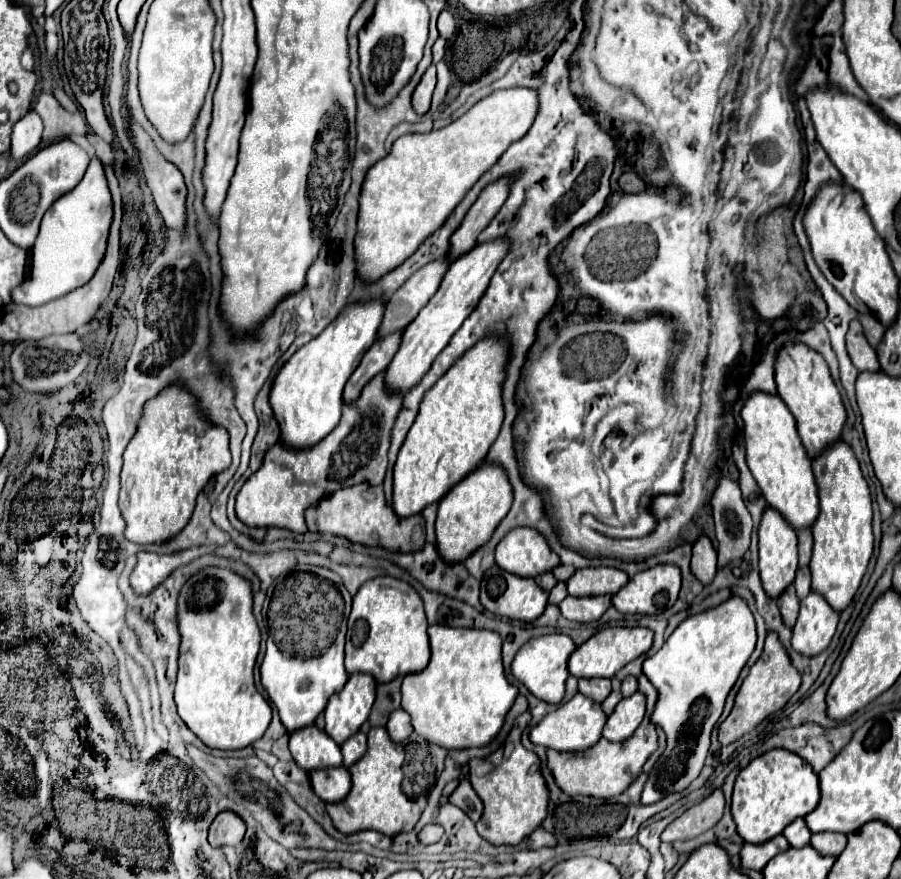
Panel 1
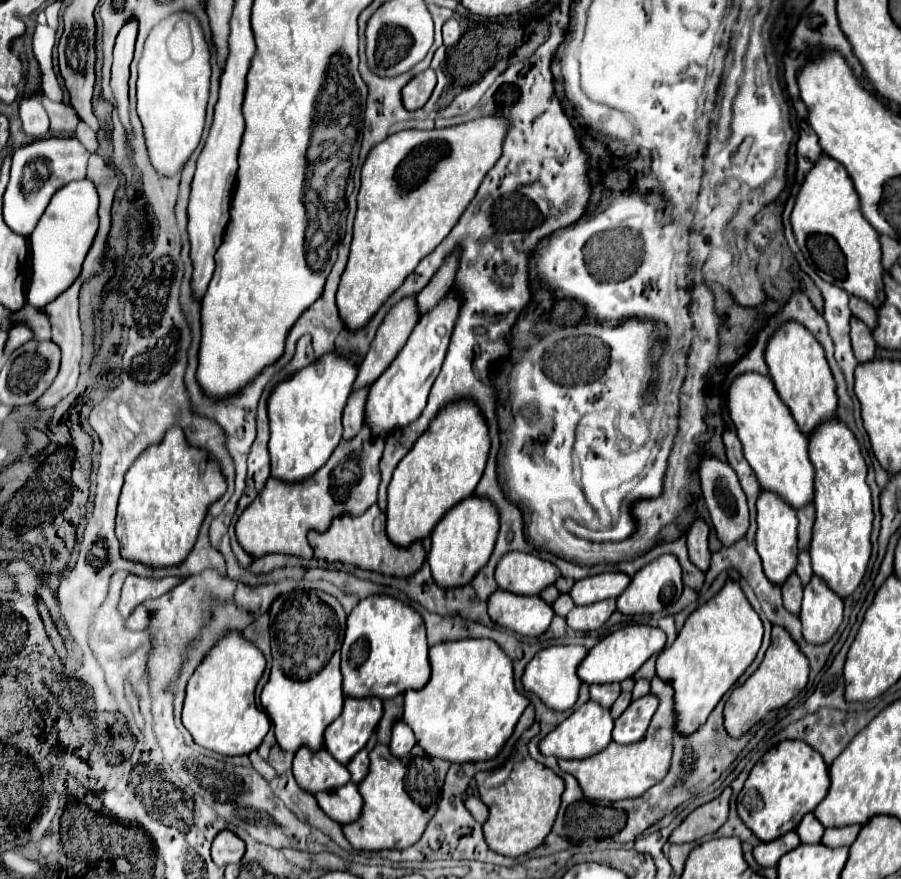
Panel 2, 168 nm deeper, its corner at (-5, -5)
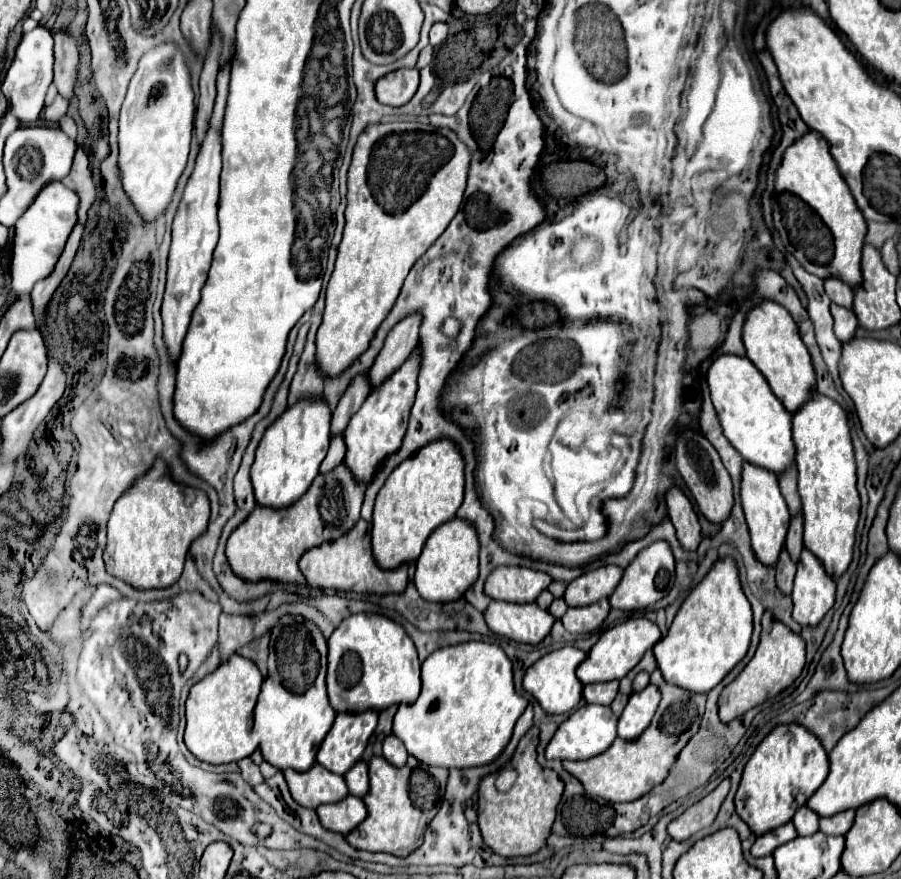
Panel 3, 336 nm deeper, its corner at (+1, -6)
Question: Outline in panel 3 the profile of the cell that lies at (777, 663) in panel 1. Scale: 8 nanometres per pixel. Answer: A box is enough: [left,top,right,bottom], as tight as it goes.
[719,611,805,723]

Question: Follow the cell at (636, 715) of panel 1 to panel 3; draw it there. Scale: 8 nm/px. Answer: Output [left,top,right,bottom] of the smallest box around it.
[617,683,661,739]

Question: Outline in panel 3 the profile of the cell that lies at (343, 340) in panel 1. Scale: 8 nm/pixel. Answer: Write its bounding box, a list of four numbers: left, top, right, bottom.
[251,399,331,509]

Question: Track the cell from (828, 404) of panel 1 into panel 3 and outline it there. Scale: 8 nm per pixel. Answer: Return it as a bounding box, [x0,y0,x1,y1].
[743,299,815,413]

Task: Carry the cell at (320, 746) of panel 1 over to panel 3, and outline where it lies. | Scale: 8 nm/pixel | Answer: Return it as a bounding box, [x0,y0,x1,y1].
[285,765,349,809]

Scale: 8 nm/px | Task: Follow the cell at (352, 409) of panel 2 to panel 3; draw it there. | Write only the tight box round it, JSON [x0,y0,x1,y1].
[319,435,345,473]

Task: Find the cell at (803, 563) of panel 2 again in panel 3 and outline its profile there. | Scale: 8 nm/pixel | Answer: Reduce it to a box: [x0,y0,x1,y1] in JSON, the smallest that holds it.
[785,513,803,561]

